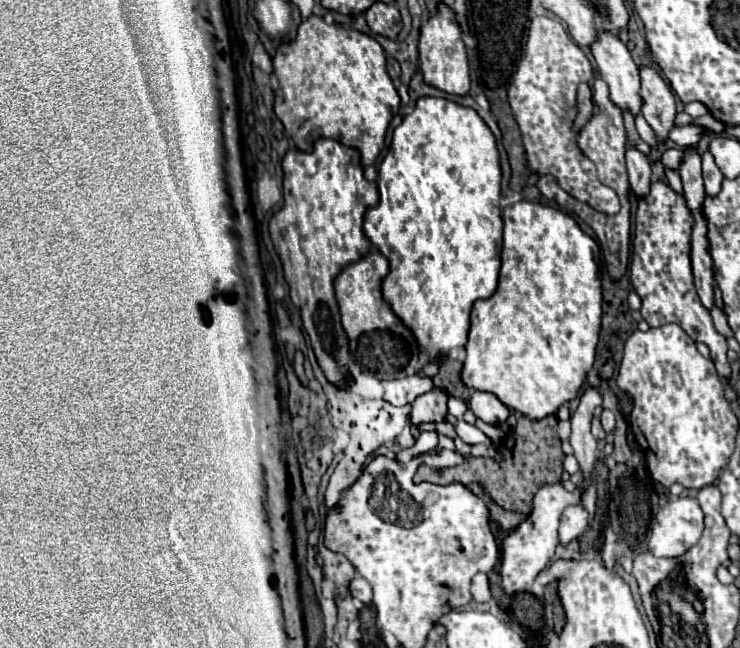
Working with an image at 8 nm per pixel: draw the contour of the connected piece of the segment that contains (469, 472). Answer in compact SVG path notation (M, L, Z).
M548 415L540 421L532 421L528 417L518 417L518 425L514 429L514 457L512 457L512 443L504 443L500 453L504 453L504 447L510 447L510 457L502 461L494 461L490 457L468 457L464 459L462 465L456 467L446 467L446 469L432 469L428 465L418 467L414 475L414 483L420 481L430 481L430 483L480 483L490 497L502 507L502 509L512 509L520 511L524 515L530 513L530 503L534 497L534 491L538 491L540 485L544 483L558 483L564 473L564 453L560 449L560 437L556 433L558 419L556 415Z

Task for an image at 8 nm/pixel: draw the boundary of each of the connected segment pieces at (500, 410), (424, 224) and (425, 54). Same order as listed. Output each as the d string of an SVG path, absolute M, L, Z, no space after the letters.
M474 391L474 395L470 397L470 409L478 419L490 425L504 423L510 415L510 409L494 393L488 391Z
M422 97L418 99L414 111L404 117L404 121L396 127L392 145L384 161L380 163L378 169L378 189L380 189L380 199L376 207L368 207L364 213L364 233L372 241L374 247L380 249L380 253L388 259L390 263L390 273L382 281L382 295L384 301L392 307L394 315L402 319L402 323L412 331L412 335L418 341L418 349L428 355L430 361L444 359L452 349L464 347L466 337L468 337L468 325L470 325L470 309L476 299L486 299L492 297L498 285L498 273L500 273L500 251L502 251L502 217L500 217L500 161L498 161L498 149L492 131L488 125L478 117L478 113L470 107L456 105L448 99L434 99L434 97Z
M440 5L438 13L420 29L418 53L420 53L420 71L424 75L424 83L428 83L444 93L450 93L450 95L466 95L468 93L470 75L468 75L466 49L462 43L460 29L454 23L454 13L446 5Z

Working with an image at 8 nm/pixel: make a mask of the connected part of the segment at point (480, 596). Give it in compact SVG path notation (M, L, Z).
M476 573L474 575L474 579L472 579L472 597L474 597L474 601L480 601L480 603L492 599L486 573Z

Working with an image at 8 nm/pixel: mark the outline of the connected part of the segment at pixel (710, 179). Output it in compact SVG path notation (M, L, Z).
M706 151L702 155L702 173L704 173L704 185L706 185L706 195L716 197L722 189L722 173L718 171L714 157L710 155L710 151Z

